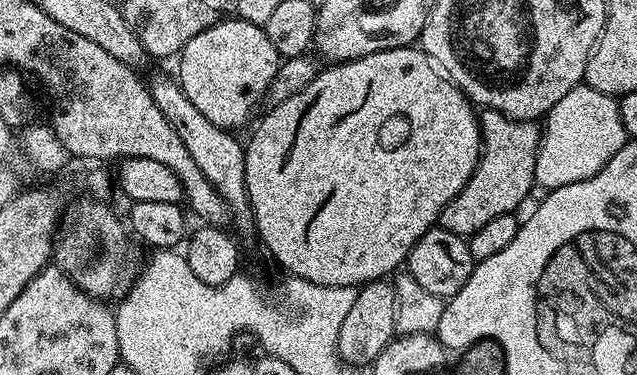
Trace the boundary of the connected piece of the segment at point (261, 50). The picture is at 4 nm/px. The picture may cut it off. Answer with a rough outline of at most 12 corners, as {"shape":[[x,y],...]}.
{"shape":[[220,19],[178,53],[185,98],[235,130],[281,57],[260,25]]}

